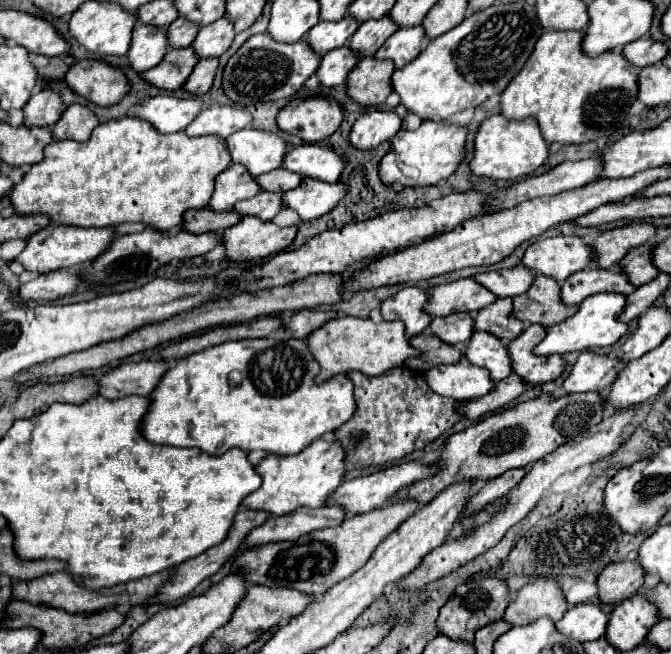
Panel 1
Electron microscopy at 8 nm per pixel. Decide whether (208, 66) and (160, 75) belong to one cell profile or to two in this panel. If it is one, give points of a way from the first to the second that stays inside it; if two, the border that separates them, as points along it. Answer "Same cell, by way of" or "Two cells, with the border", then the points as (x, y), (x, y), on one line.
Two cells, with the border (182, 88), (184, 86), (184, 83), (188, 80), (190, 73), (192, 73), (192, 71), (195, 69), (196, 63), (198, 63), (199, 59)

